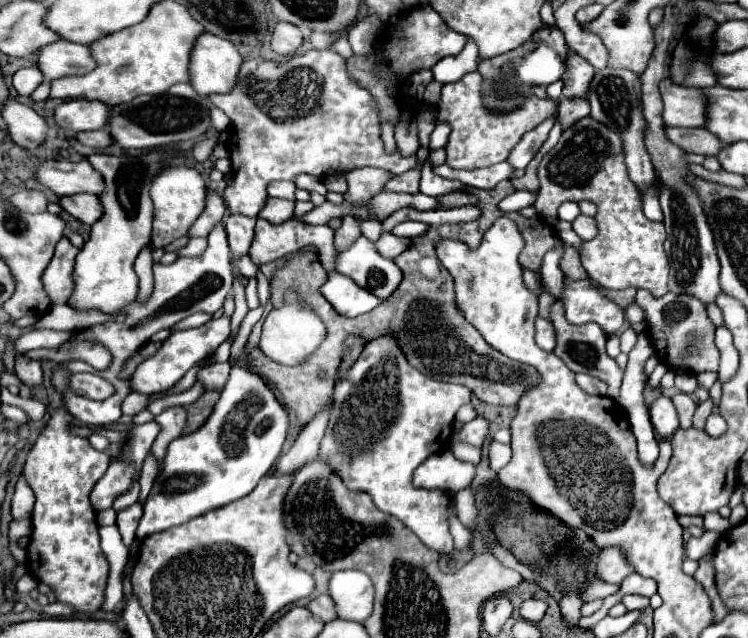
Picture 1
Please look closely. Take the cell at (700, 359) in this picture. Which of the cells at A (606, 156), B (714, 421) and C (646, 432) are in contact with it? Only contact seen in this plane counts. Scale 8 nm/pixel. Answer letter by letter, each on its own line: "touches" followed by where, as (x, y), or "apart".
A: touches (652, 293)
B: apart
C: touches (650, 340)

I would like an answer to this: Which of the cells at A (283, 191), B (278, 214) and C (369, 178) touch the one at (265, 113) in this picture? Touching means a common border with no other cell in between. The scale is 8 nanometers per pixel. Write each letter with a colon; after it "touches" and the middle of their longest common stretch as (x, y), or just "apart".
A: touches (276, 180)
B: touches (260, 207)
C: touches (370, 166)

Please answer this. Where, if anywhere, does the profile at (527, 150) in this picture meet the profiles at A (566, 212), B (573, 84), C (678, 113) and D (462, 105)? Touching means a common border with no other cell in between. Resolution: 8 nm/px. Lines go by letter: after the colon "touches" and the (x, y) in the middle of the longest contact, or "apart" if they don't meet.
A: apart
B: apart
C: apart
D: touches (526, 133)

